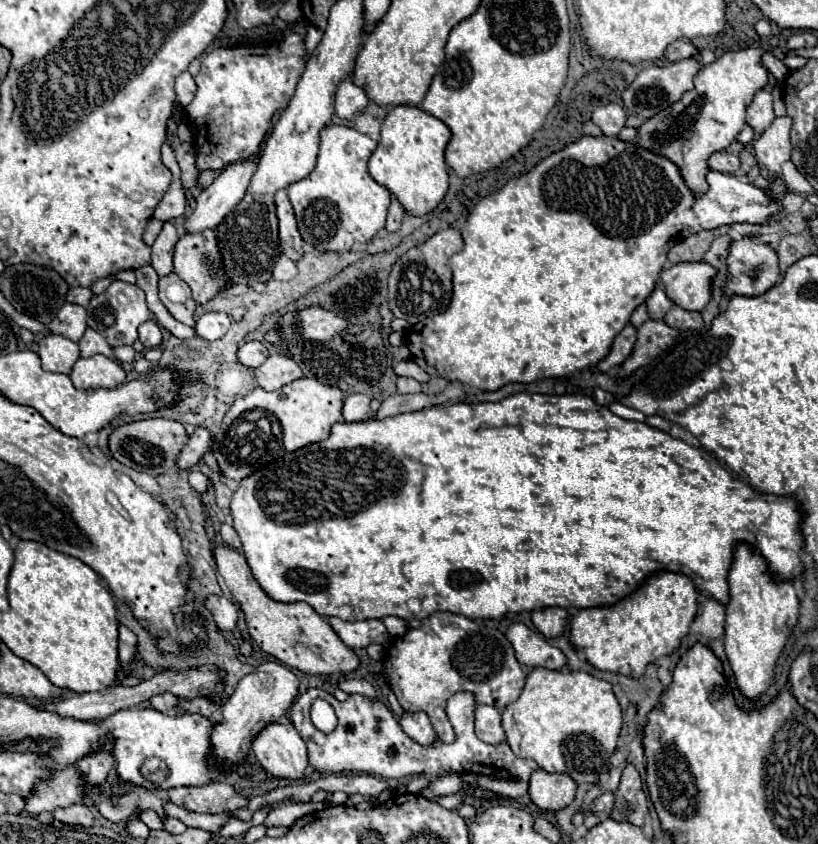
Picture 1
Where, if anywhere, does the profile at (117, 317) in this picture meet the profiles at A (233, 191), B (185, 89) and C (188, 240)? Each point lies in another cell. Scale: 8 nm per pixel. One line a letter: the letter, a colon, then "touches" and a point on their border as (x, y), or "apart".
A: apart
B: apart
C: apart

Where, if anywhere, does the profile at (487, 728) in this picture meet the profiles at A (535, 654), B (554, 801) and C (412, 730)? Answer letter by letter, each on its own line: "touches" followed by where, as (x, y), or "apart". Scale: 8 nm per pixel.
A: apart
B: apart
C: apart

